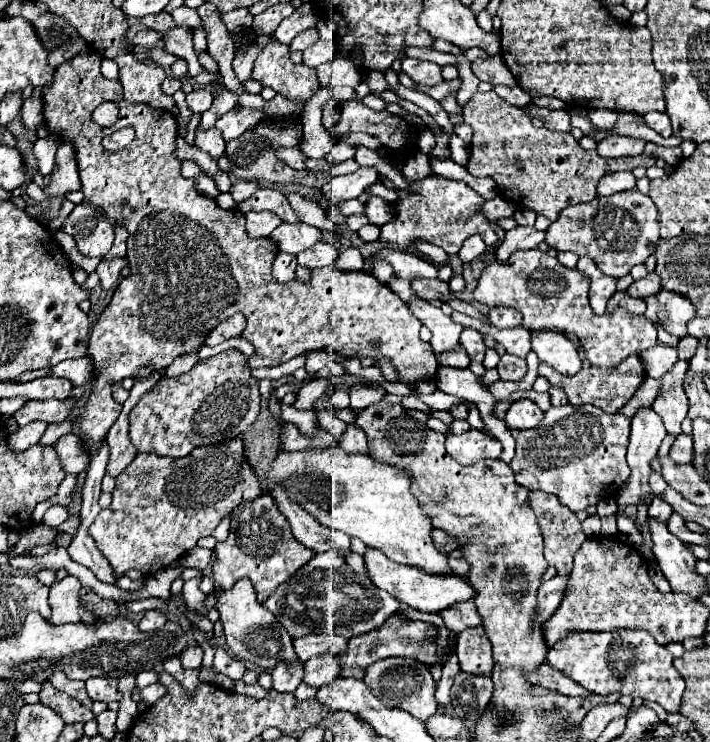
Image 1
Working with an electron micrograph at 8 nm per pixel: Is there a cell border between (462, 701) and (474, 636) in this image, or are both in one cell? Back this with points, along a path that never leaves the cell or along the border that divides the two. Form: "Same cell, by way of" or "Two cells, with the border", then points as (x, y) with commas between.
Two cells, with the border (460, 671), (464, 671), (465, 673), (472, 673), (477, 675), (485, 674), (490, 676)

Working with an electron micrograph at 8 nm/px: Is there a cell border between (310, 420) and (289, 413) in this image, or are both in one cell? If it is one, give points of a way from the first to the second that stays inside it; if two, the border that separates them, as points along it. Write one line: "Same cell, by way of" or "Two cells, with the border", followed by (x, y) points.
Same cell, by way of (300, 418)

